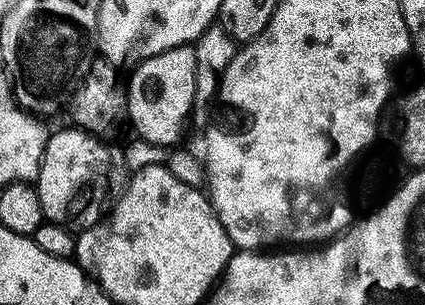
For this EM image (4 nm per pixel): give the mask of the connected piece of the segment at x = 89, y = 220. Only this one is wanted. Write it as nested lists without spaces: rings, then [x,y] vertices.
[[[77,128],[69,129],[49,135],[36,189],[40,204],[44,204],[47,222],[81,232],[91,230],[97,222],[107,217],[112,200],[126,190],[128,173],[122,163],[121,152],[113,150],[109,141],[94,138]]]

